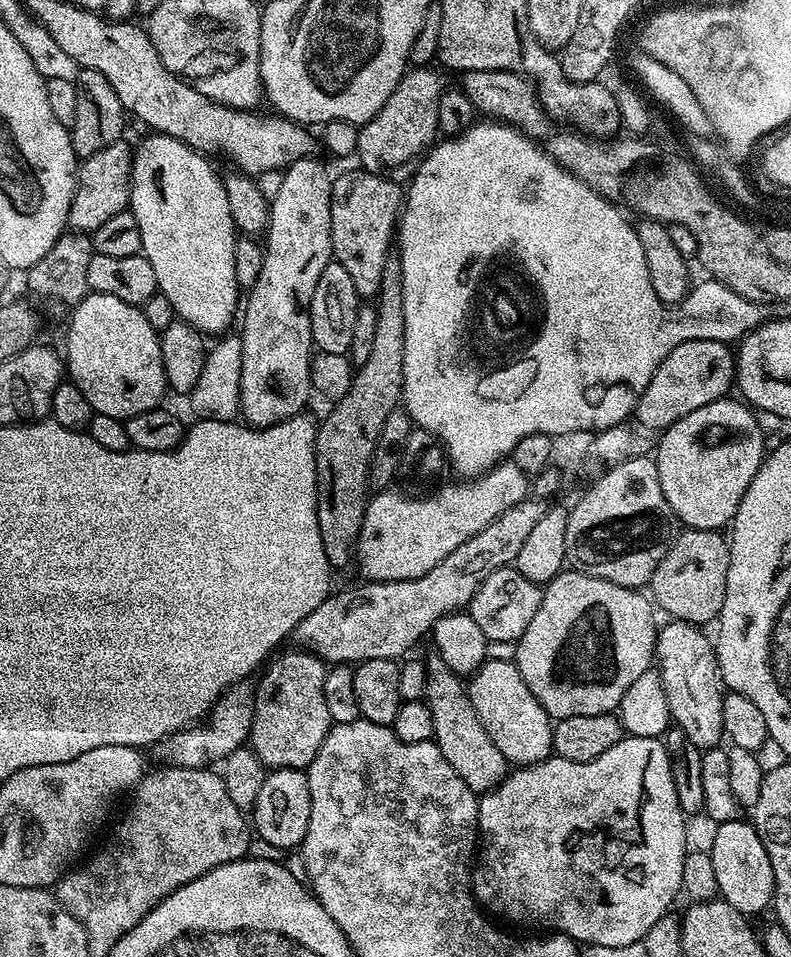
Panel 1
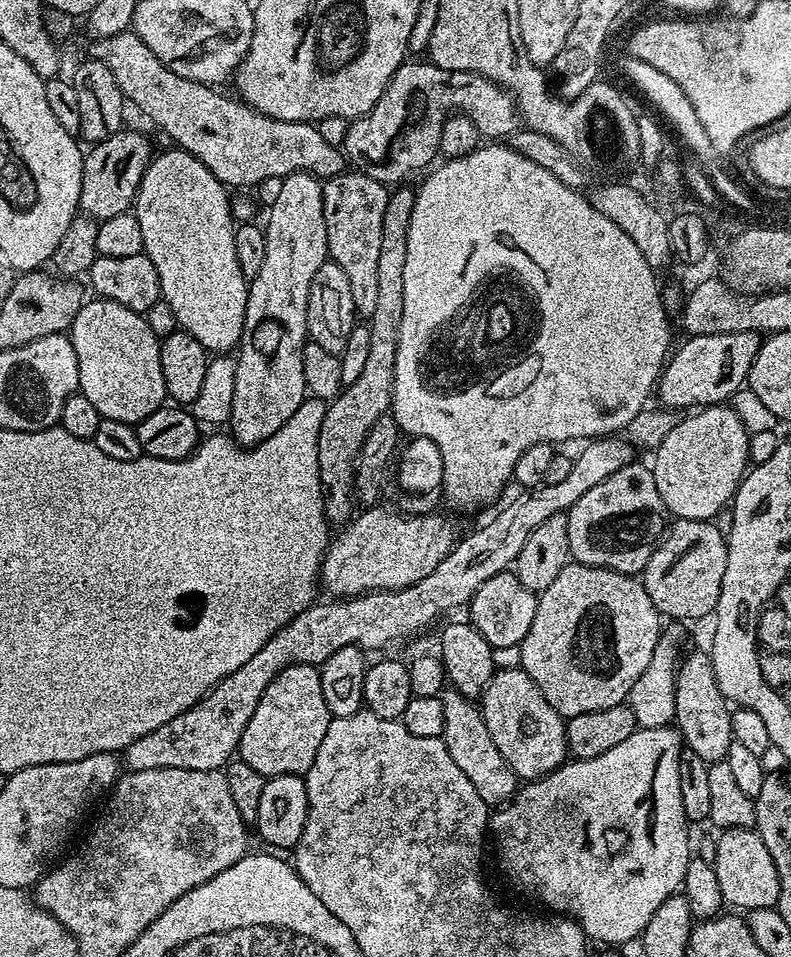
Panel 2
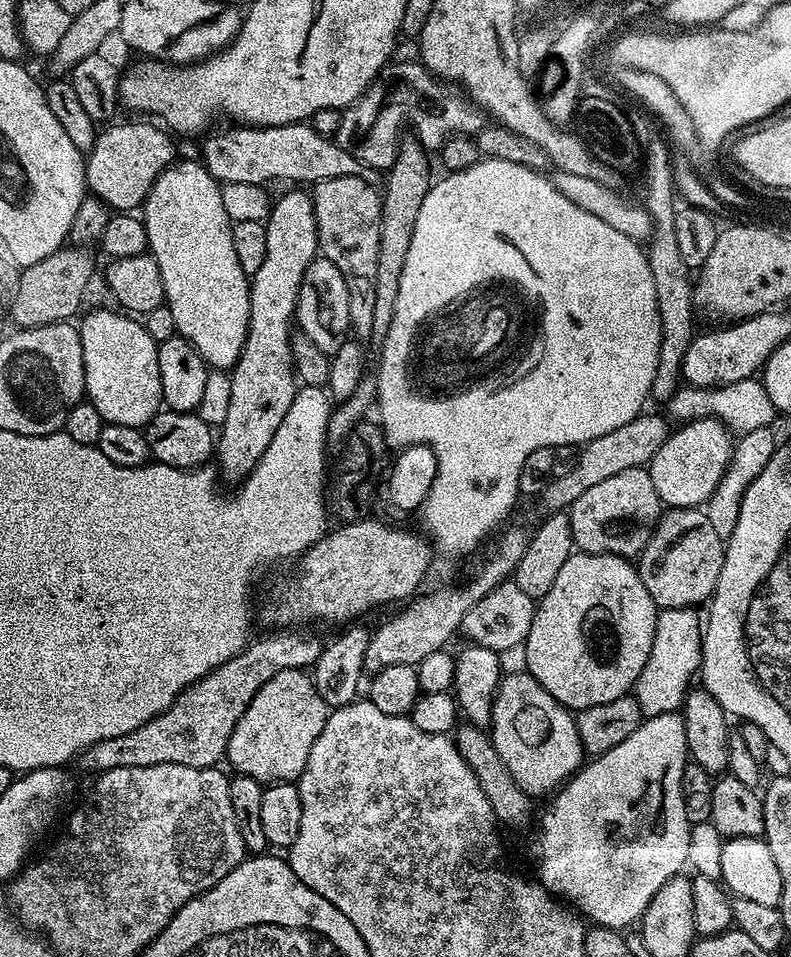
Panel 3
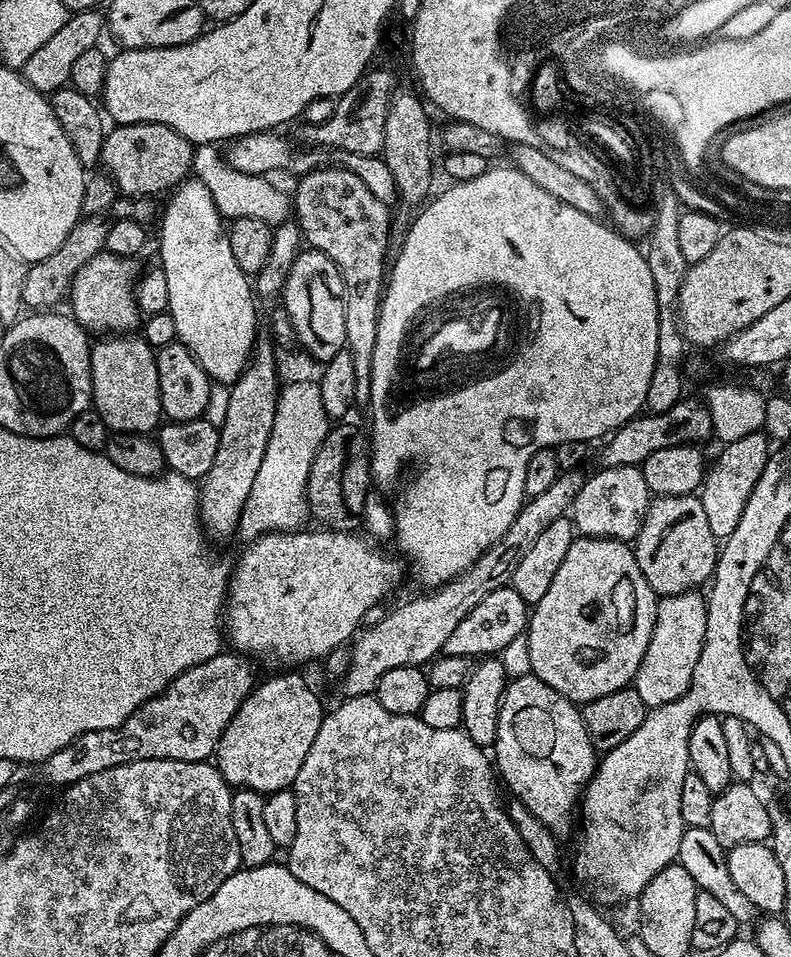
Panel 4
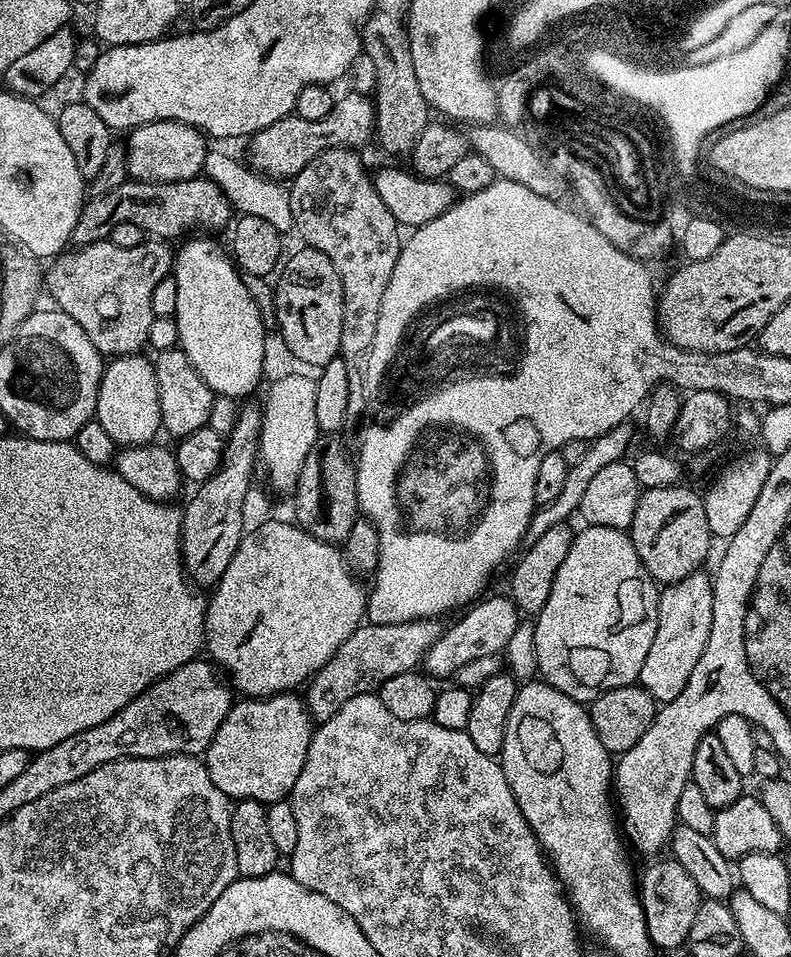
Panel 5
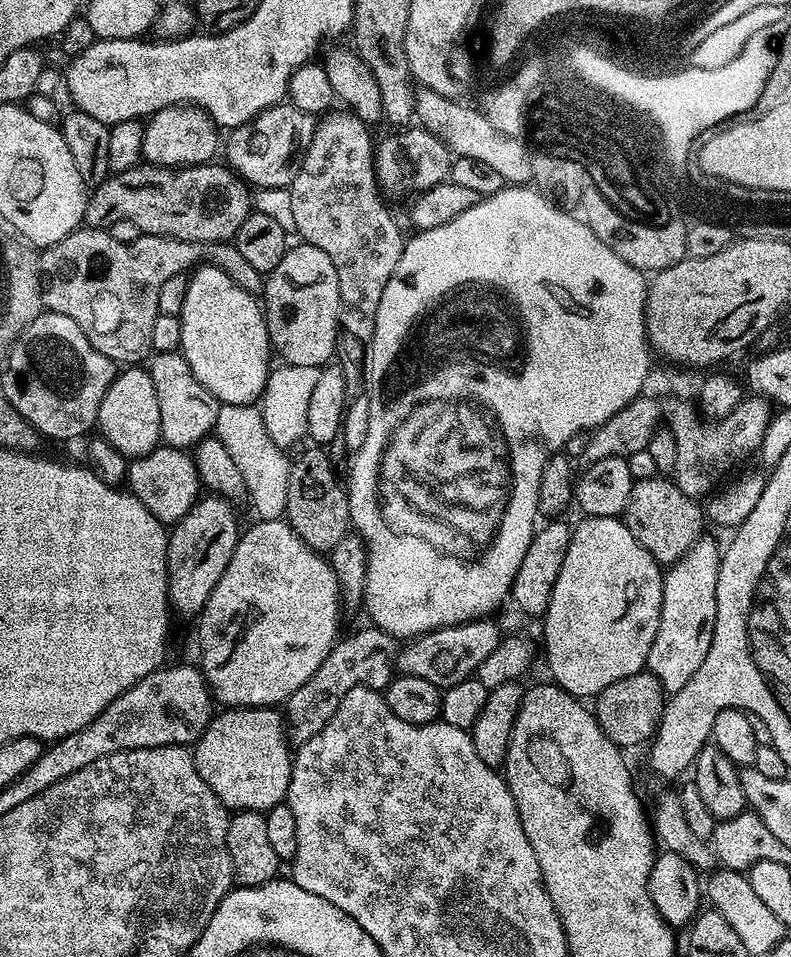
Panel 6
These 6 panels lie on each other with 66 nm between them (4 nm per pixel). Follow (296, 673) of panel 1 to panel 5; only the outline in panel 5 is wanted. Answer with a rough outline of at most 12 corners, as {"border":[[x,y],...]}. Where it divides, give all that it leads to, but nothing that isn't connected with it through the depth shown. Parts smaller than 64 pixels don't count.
{"border":[[295,691],[240,698],[202,754],[233,801],[291,797],[314,731]]}

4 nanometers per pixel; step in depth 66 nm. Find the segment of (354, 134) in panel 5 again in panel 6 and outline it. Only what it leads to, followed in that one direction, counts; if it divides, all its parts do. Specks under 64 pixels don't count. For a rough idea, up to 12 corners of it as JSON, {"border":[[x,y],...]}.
{"border":[[287,102],[227,133],[227,167],[288,188],[317,123]]}

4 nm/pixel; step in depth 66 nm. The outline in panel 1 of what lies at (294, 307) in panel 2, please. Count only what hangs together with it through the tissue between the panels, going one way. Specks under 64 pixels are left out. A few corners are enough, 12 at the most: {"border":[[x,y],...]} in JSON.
{"border":[[283,169],[243,305],[240,416],[313,395],[310,302],[333,263],[333,173]]}

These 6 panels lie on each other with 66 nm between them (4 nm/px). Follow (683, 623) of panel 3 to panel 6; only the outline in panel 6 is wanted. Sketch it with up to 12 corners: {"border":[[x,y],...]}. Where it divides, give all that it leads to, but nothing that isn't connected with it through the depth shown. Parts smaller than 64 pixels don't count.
{"border":[[721,545],[664,572],[646,668],[682,690],[710,651]]}

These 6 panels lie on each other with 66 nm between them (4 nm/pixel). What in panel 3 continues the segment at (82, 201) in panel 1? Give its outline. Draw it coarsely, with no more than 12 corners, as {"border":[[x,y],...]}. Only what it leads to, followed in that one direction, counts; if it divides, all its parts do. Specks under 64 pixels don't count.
{"border":[[109,123],[86,156],[91,195],[128,214],[177,159],[155,123]]}

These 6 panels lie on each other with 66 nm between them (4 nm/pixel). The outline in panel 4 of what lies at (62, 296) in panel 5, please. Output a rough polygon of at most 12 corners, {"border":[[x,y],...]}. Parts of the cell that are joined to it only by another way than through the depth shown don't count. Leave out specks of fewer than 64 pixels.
{"border":[[99,252],[72,275],[71,315],[89,333],[141,323],[131,256]]}

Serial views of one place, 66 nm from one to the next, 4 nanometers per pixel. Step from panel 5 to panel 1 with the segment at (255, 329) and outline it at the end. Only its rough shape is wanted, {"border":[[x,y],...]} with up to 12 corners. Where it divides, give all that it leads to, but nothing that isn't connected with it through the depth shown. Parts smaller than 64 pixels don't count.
{"border":[[159,134],[130,211],[159,295],[205,334],[237,315],[238,229],[209,157]]}

